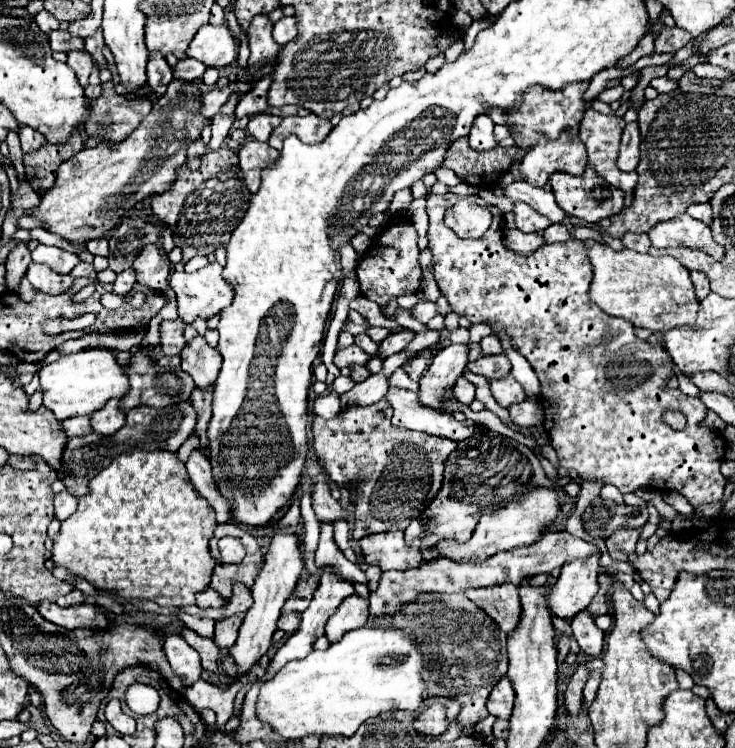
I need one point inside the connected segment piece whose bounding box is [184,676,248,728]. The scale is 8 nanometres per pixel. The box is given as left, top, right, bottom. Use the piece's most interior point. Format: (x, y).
(201, 695)

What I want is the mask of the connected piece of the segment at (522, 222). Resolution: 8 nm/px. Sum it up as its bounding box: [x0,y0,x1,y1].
[514,202,550,232]

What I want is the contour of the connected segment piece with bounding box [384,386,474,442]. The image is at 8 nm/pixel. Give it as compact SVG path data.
M390 386L384 398L394 410L394 416L392 416L394 426L418 430L430 436L442 436L442 438L456 440L456 442L474 436L474 428L464 426L452 414L434 412L432 408L422 408L416 402L416 394L410 390Z

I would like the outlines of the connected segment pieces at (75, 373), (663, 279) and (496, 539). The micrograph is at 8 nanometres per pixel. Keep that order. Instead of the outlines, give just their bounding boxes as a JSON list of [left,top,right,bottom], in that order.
[[40,346,130,420],[586,240,700,332],[438,488,566,562]]

